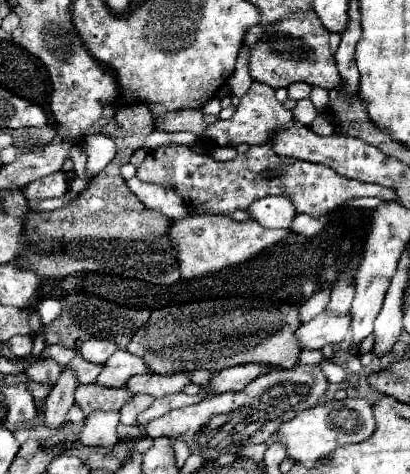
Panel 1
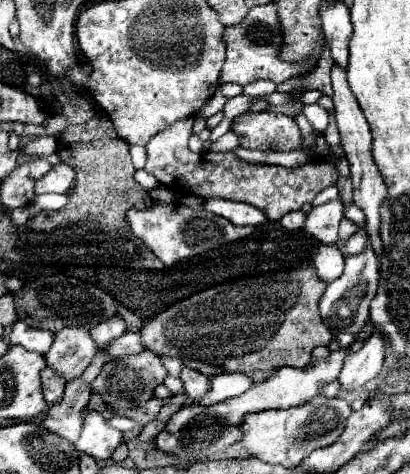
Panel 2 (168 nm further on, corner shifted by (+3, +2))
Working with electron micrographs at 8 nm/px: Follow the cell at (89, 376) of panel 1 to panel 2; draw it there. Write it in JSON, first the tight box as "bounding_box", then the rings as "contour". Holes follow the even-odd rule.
{"bounding_box":[104,332,144,360],"contour":[[[126,332],[116,342],[108,344],[104,354],[108,356],[108,360],[116,360],[116,358],[122,358],[128,354],[138,354],[140,350],[144,350],[140,344],[140,334],[138,332]]]}

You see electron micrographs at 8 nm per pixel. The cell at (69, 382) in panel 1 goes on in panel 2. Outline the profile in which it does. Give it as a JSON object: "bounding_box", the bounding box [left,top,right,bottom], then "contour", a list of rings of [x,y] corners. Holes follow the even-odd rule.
{"bounding_box":[46,328,98,382],"contour":[[[64,328],[60,330],[56,336],[54,336],[54,342],[52,342],[52,348],[46,352],[46,364],[58,374],[64,378],[64,382],[70,382],[74,378],[78,378],[80,374],[84,374],[84,370],[90,366],[94,354],[98,352],[96,344],[92,342],[90,334],[86,330],[80,330],[80,328]]]}

